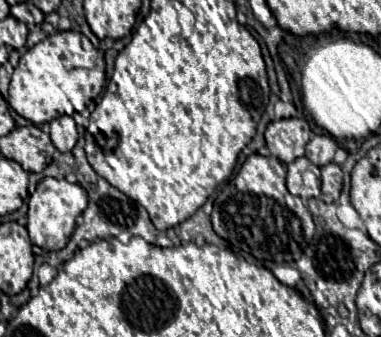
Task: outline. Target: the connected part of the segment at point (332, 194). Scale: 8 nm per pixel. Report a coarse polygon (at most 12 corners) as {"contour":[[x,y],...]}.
{"contour":[[338,164],[321,170],[321,199],[336,202],[342,190]]}

